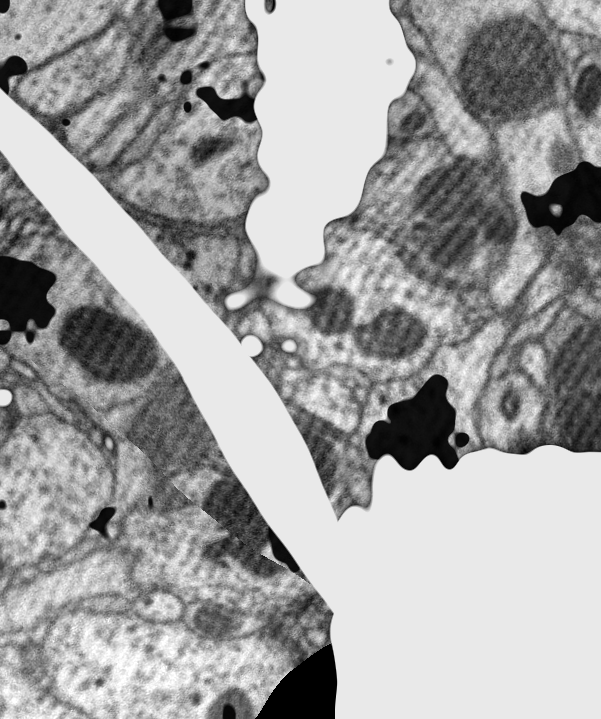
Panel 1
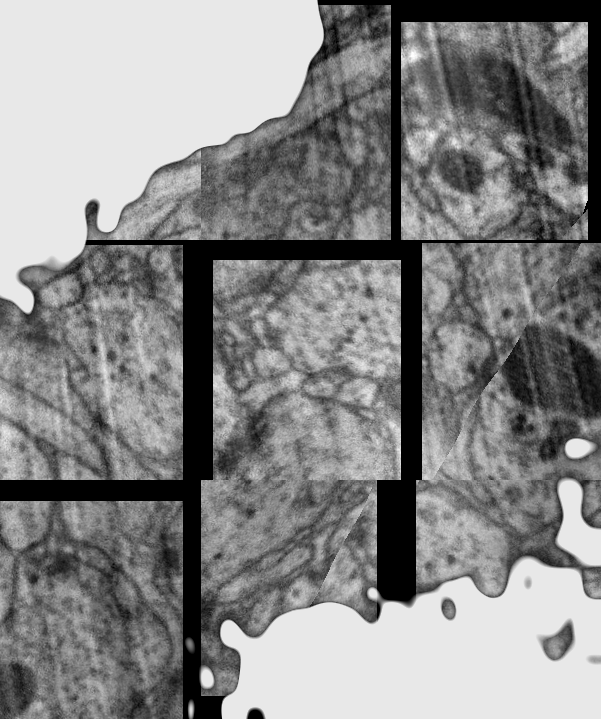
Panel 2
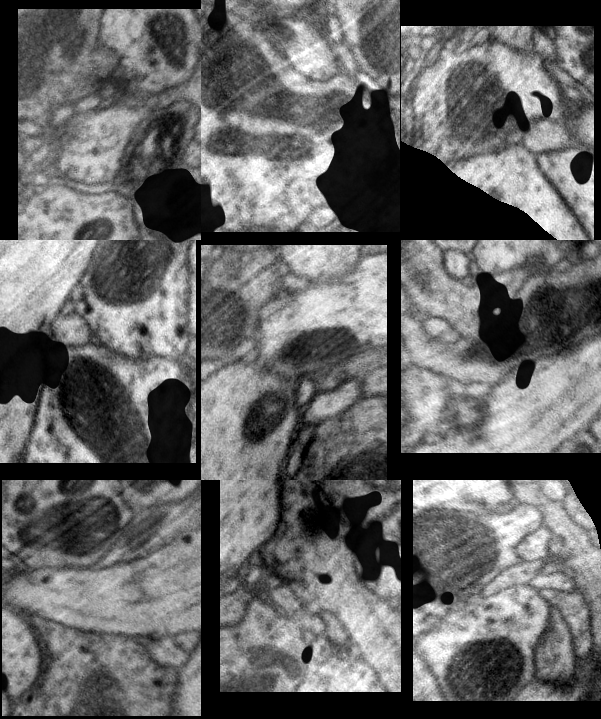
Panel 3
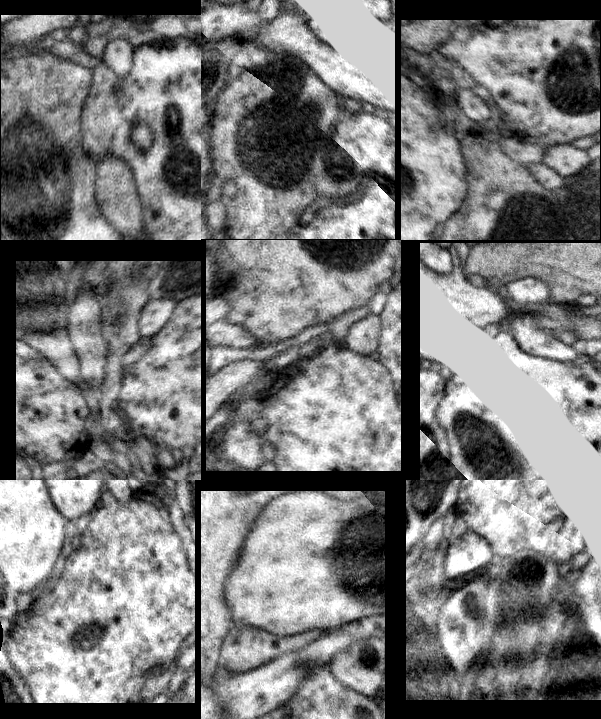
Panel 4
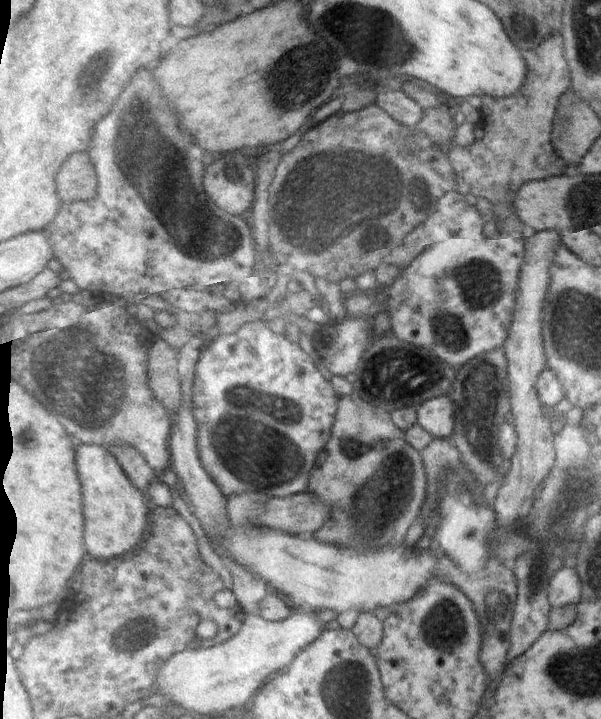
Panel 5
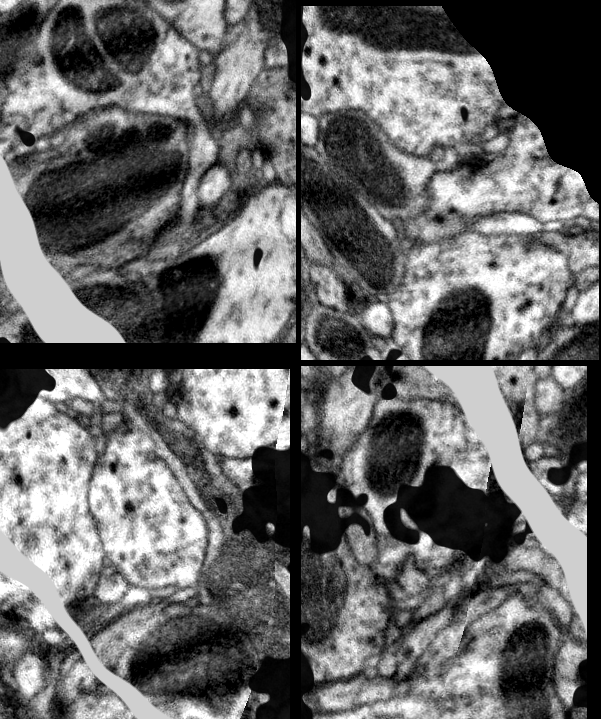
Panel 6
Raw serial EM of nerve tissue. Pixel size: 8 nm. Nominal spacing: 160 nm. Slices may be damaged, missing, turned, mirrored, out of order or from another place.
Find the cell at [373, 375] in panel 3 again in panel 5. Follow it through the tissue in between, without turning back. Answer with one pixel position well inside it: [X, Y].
[438, 123]

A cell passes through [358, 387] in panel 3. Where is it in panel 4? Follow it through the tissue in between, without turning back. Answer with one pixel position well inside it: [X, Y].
[429, 254]

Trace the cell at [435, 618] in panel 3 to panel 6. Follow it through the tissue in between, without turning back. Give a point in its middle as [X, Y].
[236, 5]

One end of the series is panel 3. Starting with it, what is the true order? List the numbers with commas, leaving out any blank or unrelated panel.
3, 5, 6, 4, 1, 2

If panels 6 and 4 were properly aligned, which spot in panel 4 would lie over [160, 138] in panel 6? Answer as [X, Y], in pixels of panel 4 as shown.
[314, 100]

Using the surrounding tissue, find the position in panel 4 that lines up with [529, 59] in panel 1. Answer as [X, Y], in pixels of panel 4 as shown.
[358, 545]

